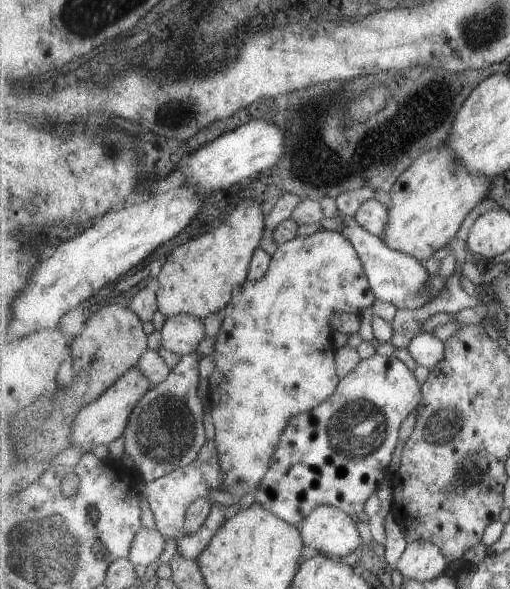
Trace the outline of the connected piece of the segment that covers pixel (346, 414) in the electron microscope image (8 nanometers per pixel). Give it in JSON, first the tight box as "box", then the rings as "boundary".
{"box":[254,354,424,527],"boundary":[[[374,354],[341,379],[329,399],[310,412],[293,416],[280,444],[273,454],[267,475],[255,492],[254,502],[261,504],[282,520],[300,527],[317,506],[335,506],[349,515],[360,515],[365,503],[383,479],[389,477],[389,463],[399,443],[401,423],[421,405],[424,399],[422,385],[415,373],[396,356]]]}

